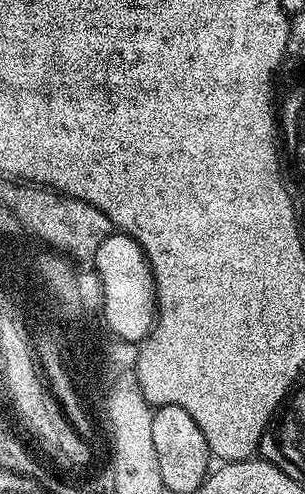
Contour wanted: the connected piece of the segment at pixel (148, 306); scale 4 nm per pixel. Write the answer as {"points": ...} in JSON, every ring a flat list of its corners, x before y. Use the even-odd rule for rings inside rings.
{"points":[[115,232,98,247,98,251,92,258,92,265,96,272,100,274,100,280,105,284,106,289,114,290,114,293,110,293,110,295,114,297,113,303,117,305,117,322,119,324,124,323,125,337,137,339,137,341,145,339,155,325,156,283,153,279,152,268,141,249,141,245,127,233]]}

